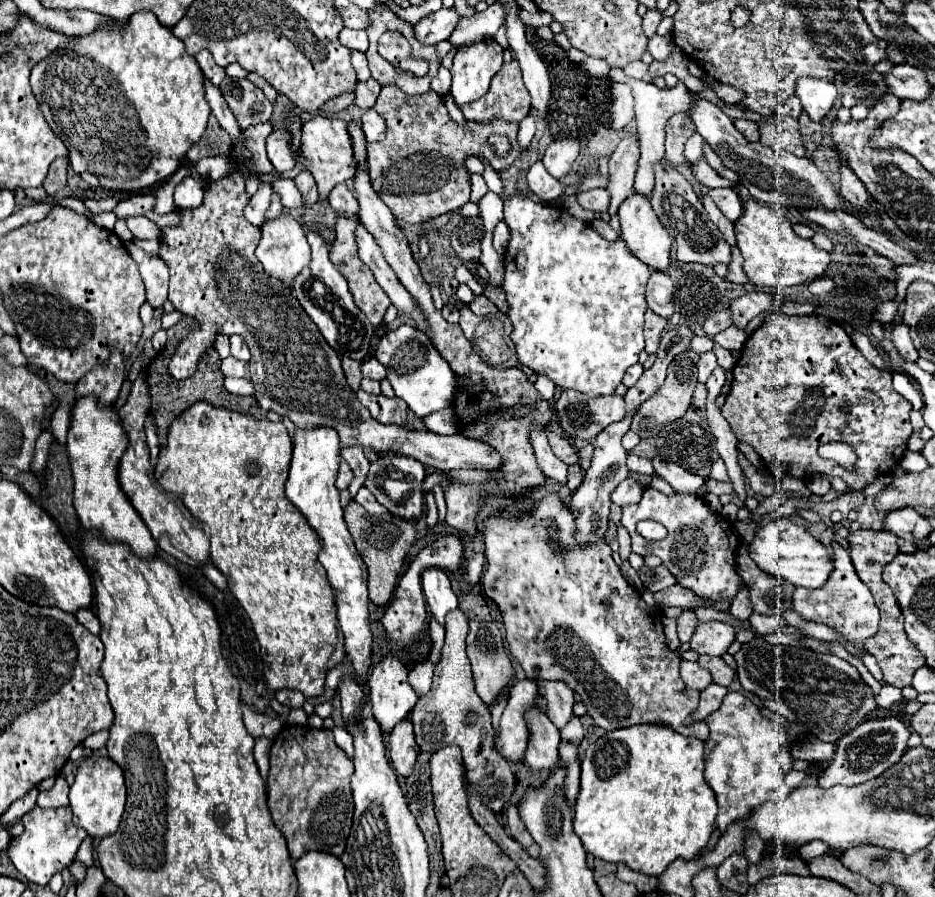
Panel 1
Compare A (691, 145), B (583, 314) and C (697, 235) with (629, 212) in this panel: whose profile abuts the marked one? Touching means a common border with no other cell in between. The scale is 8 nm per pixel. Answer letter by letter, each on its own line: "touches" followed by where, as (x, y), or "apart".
A: apart
B: touches (634, 255)
C: touches (661, 222)

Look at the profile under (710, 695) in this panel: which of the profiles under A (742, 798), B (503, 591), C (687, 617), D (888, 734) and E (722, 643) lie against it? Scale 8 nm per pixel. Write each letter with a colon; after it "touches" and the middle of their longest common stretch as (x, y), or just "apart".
A: touches (718, 708)
B: touches (691, 713)
C: apart
D: apart
E: apart

